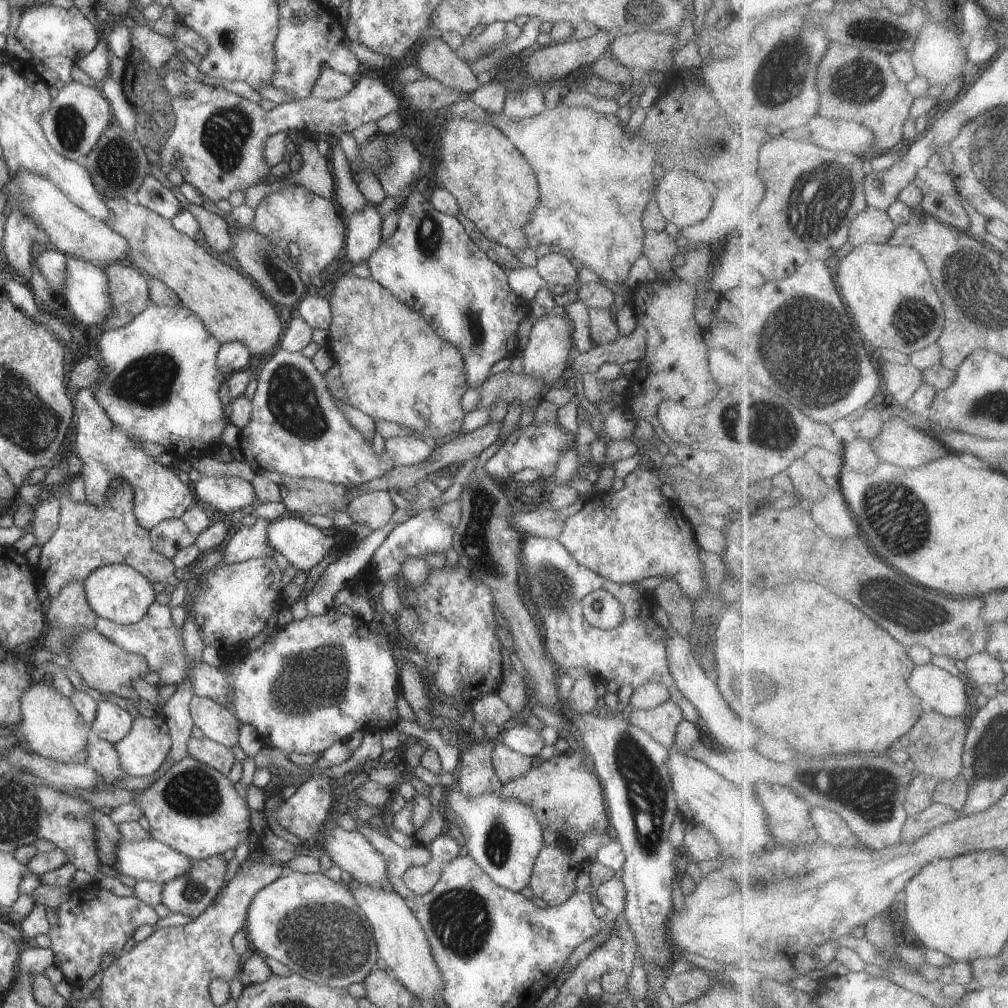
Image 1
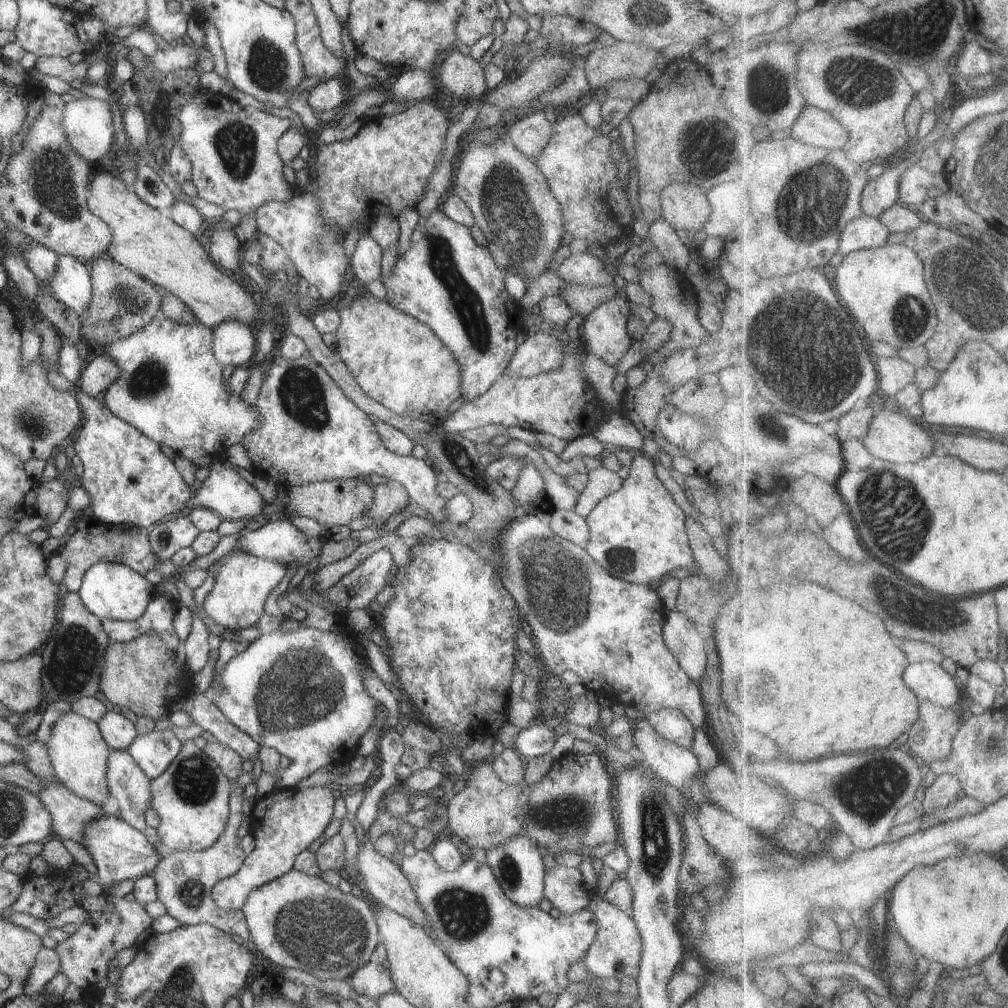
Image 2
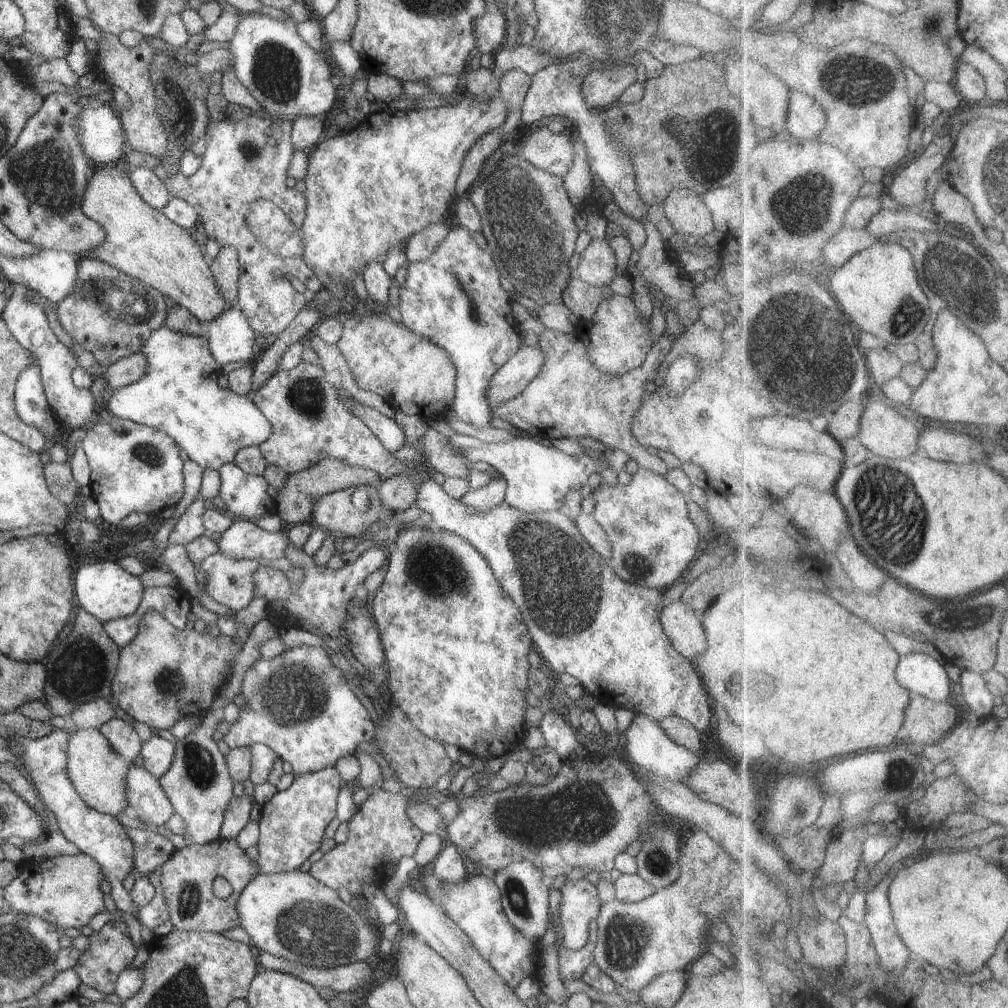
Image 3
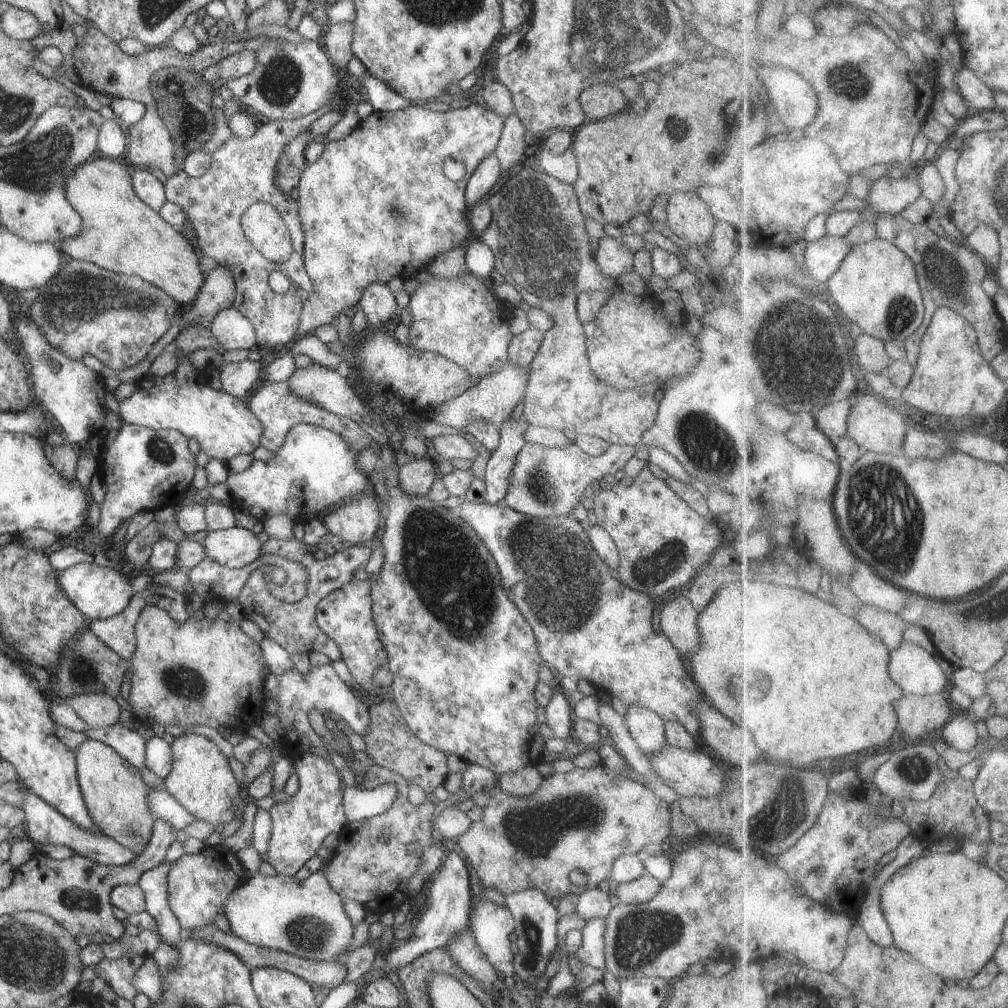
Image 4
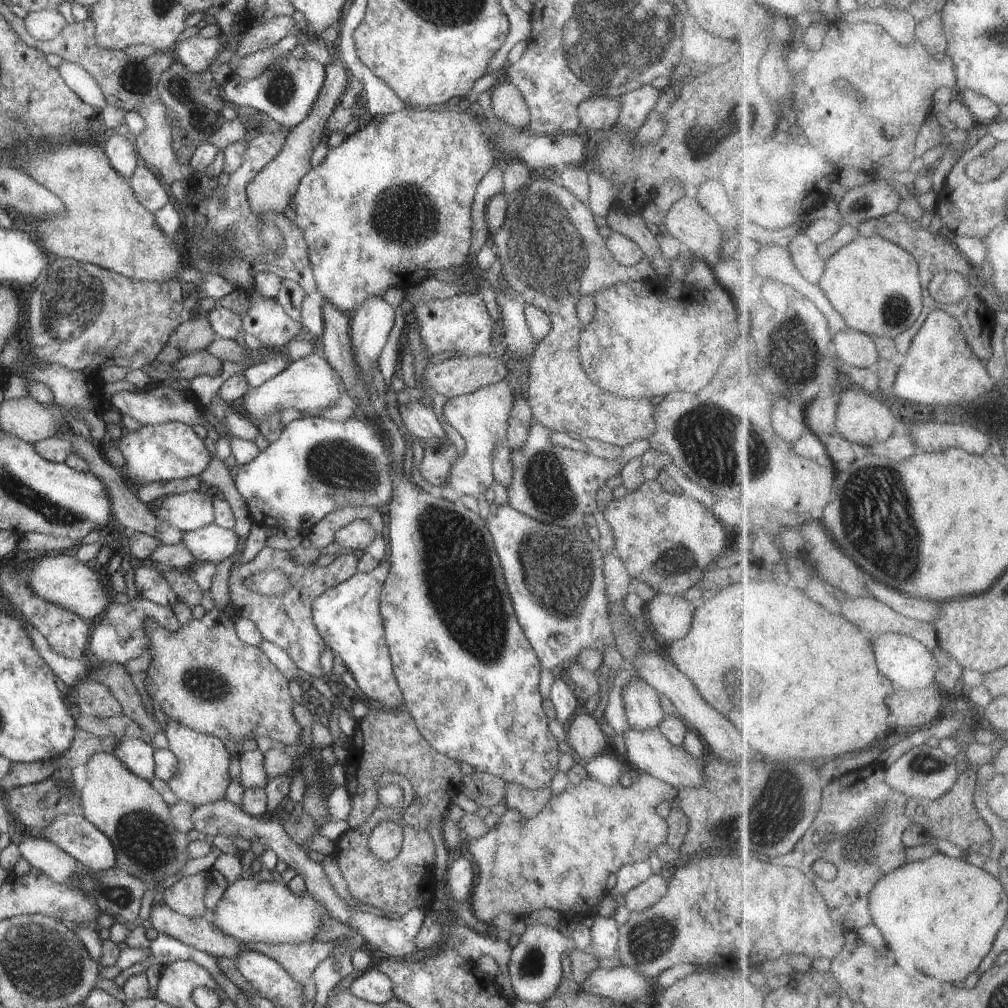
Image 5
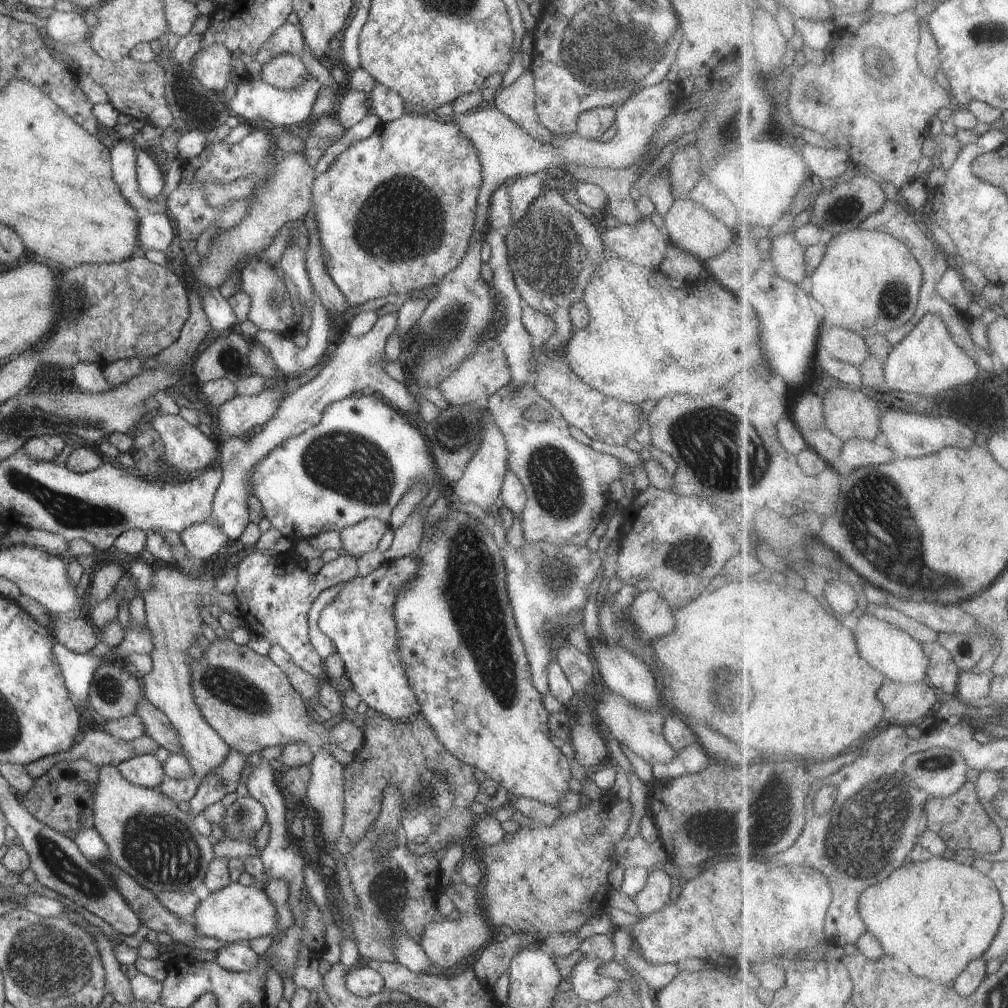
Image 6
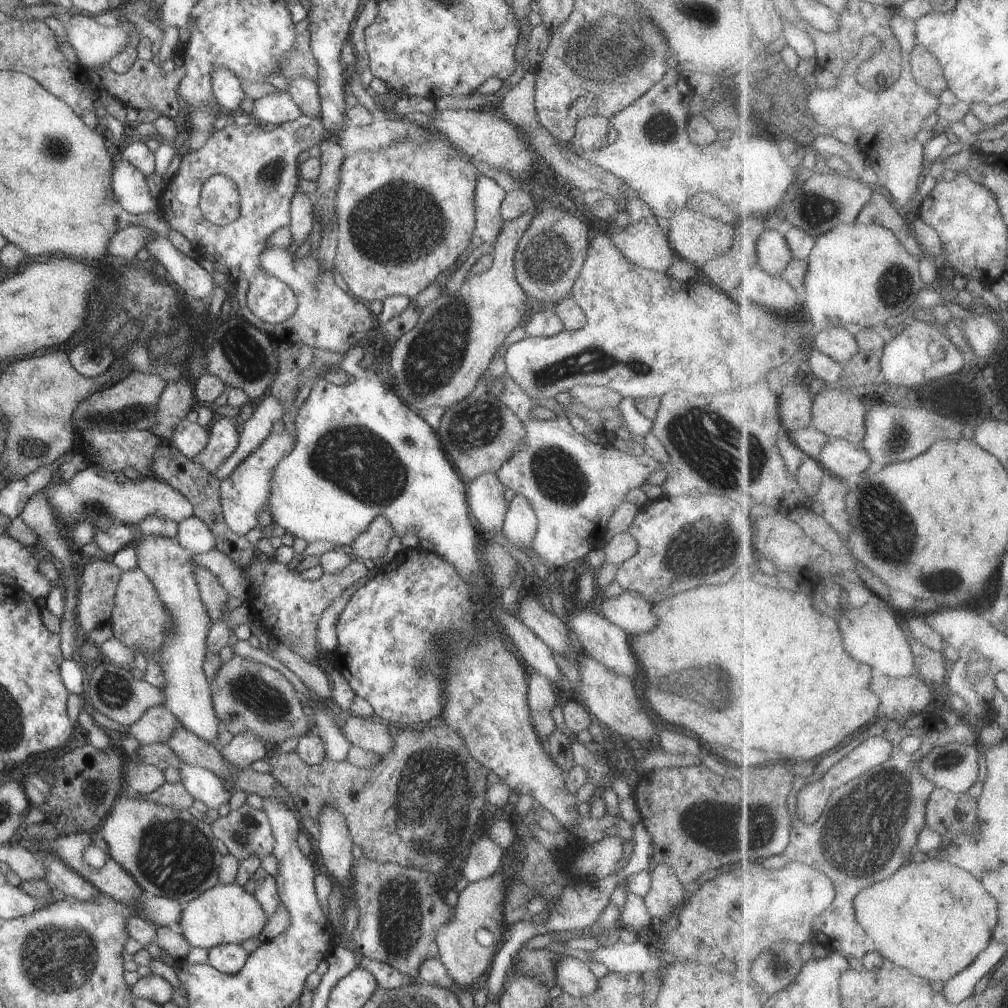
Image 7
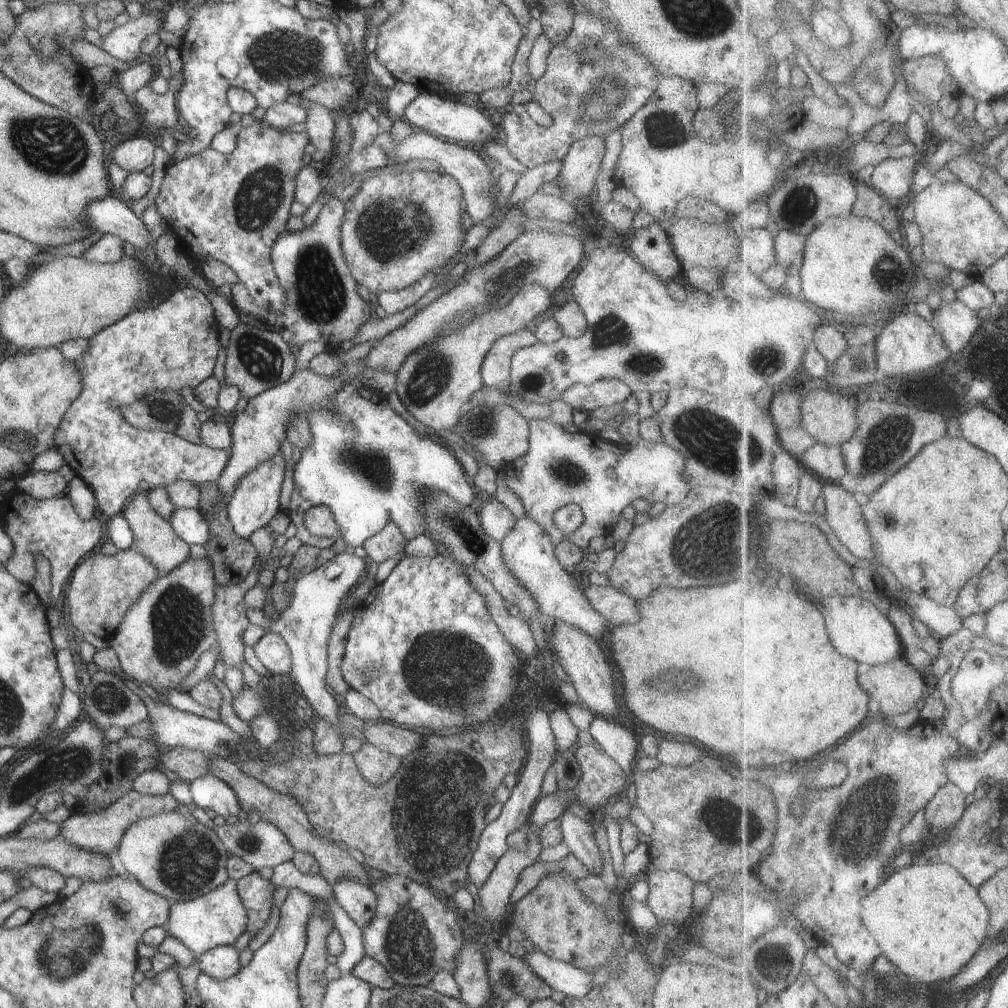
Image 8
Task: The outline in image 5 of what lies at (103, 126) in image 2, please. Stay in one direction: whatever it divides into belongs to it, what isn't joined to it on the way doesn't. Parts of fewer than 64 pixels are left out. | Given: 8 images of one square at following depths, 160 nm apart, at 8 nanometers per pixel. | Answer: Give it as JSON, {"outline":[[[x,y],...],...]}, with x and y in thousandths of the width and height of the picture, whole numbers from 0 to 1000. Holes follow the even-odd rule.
{"outline":[[[107,131],[107,141],[101,146],[108,162],[121,174],[130,174],[140,161],[130,136]]]}

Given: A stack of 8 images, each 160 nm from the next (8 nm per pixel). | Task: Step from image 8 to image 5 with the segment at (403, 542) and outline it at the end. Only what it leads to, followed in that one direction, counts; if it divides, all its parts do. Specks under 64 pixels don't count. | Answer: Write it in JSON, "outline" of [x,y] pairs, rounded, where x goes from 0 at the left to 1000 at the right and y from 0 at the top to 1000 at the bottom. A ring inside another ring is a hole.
{"outline":[[[353,515],[332,528],[332,537],[340,548],[361,549],[361,544],[373,536],[373,526],[361,515]]]}

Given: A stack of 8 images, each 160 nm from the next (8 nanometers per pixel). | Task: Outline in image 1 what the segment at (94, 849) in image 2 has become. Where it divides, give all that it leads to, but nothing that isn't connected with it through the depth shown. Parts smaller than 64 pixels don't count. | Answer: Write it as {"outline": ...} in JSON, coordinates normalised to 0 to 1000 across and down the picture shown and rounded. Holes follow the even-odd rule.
{"outline":[[[121,830],[115,838],[112,862],[136,874],[163,877],[187,865],[188,850],[175,845],[151,830],[130,834]]]}

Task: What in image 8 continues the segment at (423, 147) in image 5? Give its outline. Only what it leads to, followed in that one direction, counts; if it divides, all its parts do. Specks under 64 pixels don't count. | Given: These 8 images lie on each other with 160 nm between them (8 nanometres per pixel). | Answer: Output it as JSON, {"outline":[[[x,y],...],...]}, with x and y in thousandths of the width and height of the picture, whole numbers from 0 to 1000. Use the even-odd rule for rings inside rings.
{"outline":[[[385,161],[381,166],[373,167],[374,173],[365,176],[356,187],[356,189],[350,194],[349,198],[342,200],[342,213],[340,221],[337,223],[338,232],[338,245],[340,246],[341,256],[344,263],[348,266],[349,272],[354,278],[354,282],[365,286],[370,295],[374,294],[381,289],[396,289],[408,282],[411,282],[414,278],[417,278],[418,274],[421,274],[424,270],[427,270],[431,265],[438,265],[444,258],[452,252],[458,246],[460,242],[460,234],[462,228],[457,224],[456,217],[460,210],[459,202],[459,190],[451,177],[446,174],[442,174],[438,169],[435,170],[422,170],[411,169],[410,171],[389,171],[389,163]]]}

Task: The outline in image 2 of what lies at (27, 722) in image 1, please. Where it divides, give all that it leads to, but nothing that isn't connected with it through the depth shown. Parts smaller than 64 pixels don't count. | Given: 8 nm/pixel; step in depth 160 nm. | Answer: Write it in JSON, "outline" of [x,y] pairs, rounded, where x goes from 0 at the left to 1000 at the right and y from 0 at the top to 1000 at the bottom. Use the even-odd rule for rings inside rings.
{"outline":[[[69,704],[59,711],[52,722],[49,735],[44,740],[59,775],[75,790],[101,801],[110,789],[106,777],[106,758],[110,743],[96,717]]]}

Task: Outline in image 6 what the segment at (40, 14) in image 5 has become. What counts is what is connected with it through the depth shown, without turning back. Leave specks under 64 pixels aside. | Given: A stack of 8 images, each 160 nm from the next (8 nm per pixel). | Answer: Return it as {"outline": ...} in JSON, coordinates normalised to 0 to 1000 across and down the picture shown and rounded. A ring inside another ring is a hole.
{"outline":[[[54,10],[47,18],[46,26],[42,28],[45,37],[56,43],[73,44],[83,41],[89,34],[90,26],[83,19],[83,11],[61,12]]]}

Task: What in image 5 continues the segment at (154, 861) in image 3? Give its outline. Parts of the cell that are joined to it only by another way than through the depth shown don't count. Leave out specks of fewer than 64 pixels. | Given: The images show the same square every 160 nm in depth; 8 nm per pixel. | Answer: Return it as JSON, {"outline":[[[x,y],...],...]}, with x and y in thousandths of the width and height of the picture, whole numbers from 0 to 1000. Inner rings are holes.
{"outline":[[[61,808],[38,826],[55,835],[85,862],[102,864],[114,858],[115,846],[109,832],[83,809]]]}

